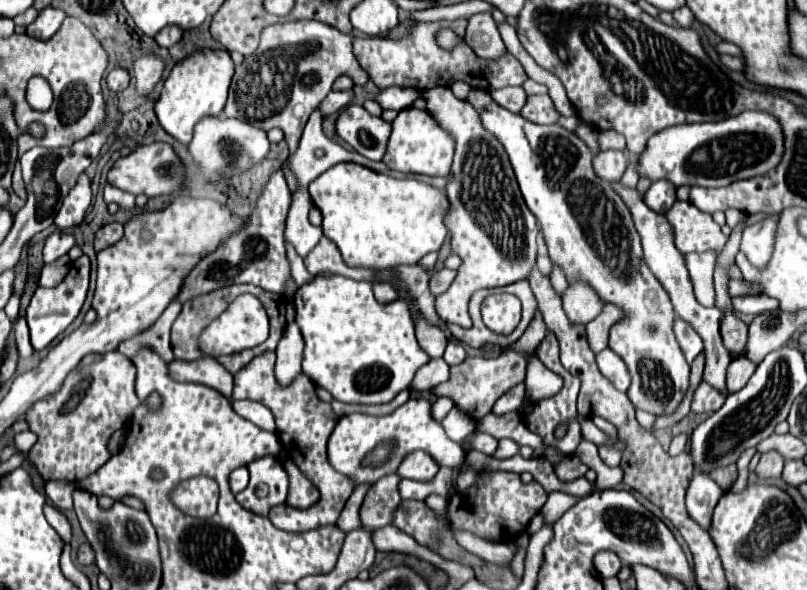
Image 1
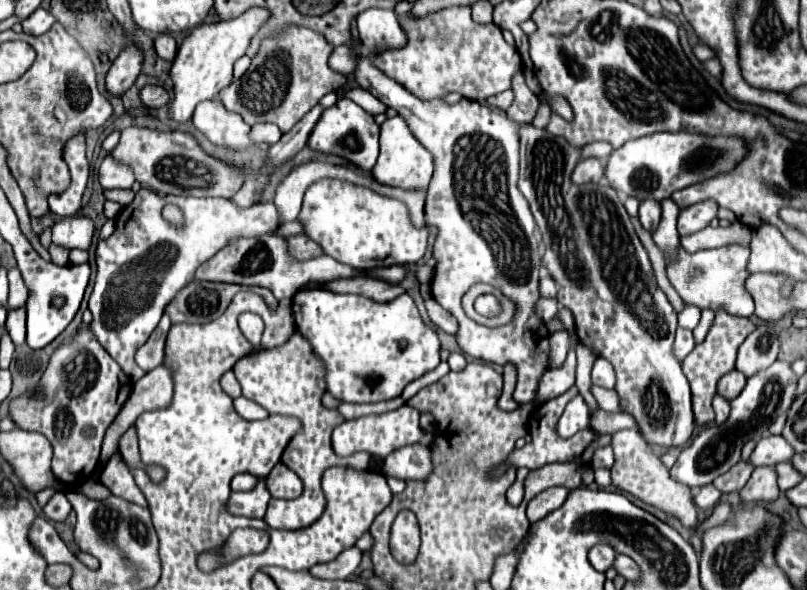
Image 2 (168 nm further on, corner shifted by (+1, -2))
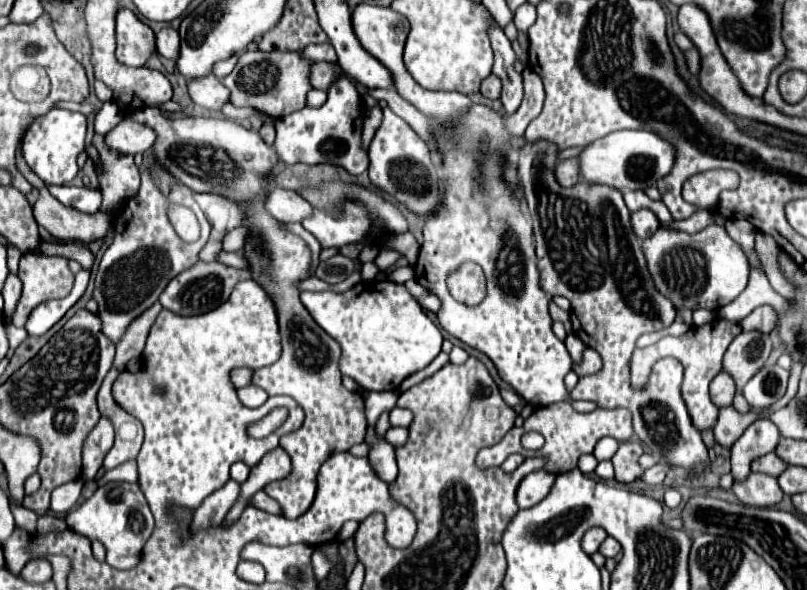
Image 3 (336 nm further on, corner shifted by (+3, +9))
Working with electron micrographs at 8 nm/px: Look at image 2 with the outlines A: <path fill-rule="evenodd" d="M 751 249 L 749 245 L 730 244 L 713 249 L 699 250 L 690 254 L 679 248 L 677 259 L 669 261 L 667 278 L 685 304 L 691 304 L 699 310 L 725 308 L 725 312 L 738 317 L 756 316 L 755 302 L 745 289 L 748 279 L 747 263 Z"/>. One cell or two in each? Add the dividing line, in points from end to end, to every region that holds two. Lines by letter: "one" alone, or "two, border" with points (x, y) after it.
A: one

